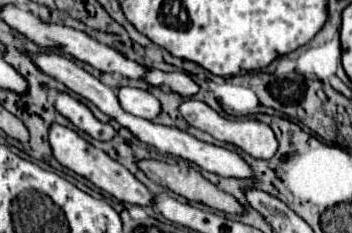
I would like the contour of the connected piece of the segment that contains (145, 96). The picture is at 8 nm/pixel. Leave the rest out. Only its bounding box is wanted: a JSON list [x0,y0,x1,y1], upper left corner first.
[118,86,160,120]

